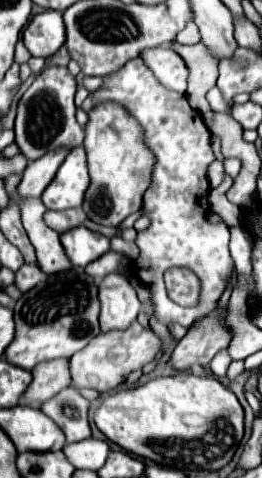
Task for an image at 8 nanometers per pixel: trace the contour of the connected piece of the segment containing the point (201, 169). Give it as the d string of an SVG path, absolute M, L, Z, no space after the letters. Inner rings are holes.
M140 57L130 59L122 69L104 77L102 87L92 93L92 103L96 107L98 103L106 103L106 101L122 105L142 125L144 141L156 157L156 163L154 163L154 169L152 169L152 181L150 181L150 187L143 196L142 205L144 215L150 219L150 227L146 231L140 231L138 237L136 237L136 245L140 249L140 255L134 259L136 277L150 289L152 303L154 303L154 315L160 323L164 323L164 325L180 323L184 327L190 327L196 317L202 317L216 307L220 295L226 289L226 279L236 269L234 259L232 259L230 249L228 249L228 241L230 241L228 225L224 225L224 223L212 225L206 219L206 215L210 211L210 205L208 205L210 187L208 187L206 171L208 171L208 165L214 161L214 153L212 153L212 147L210 147L210 131L204 125L200 113L196 113L188 105L186 95L162 87L162 83L158 83L154 73L150 71L150 67ZM170 267L188 267L200 277L200 281L202 281L202 301L200 301L198 307L186 309L186 307L180 307L180 305L176 305L174 301L168 299L166 287L164 287L164 271L170 269Z

